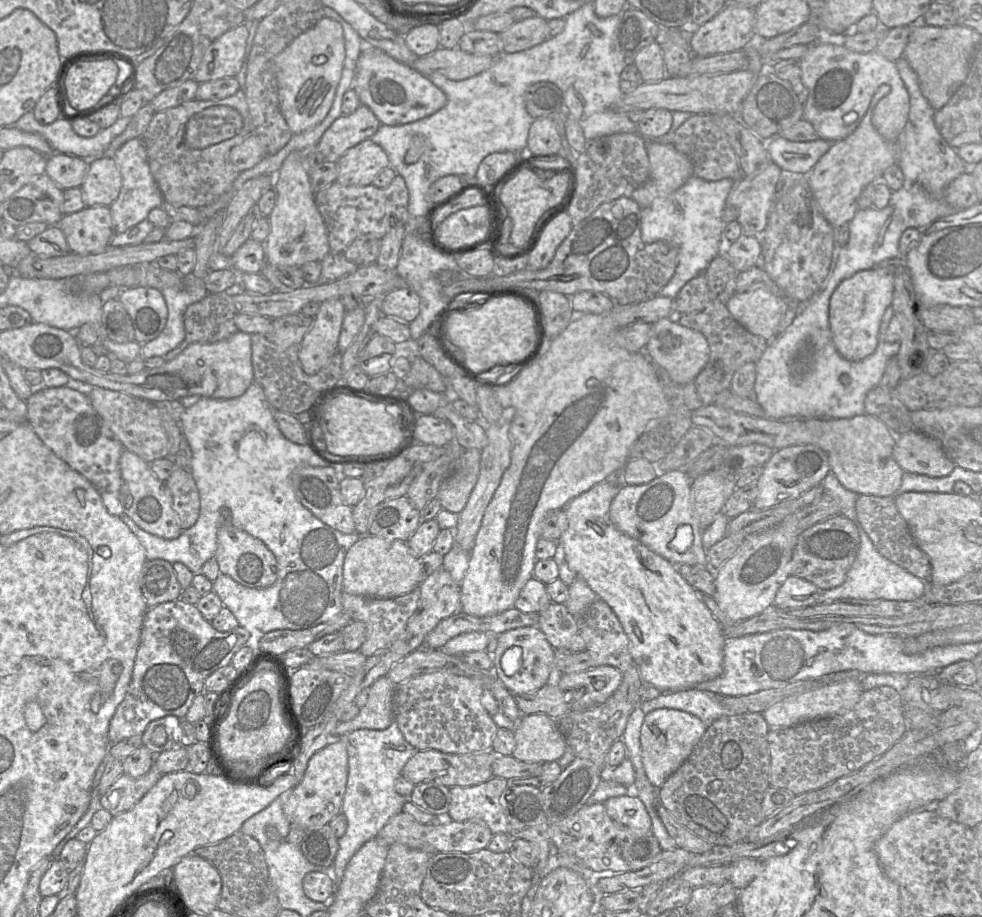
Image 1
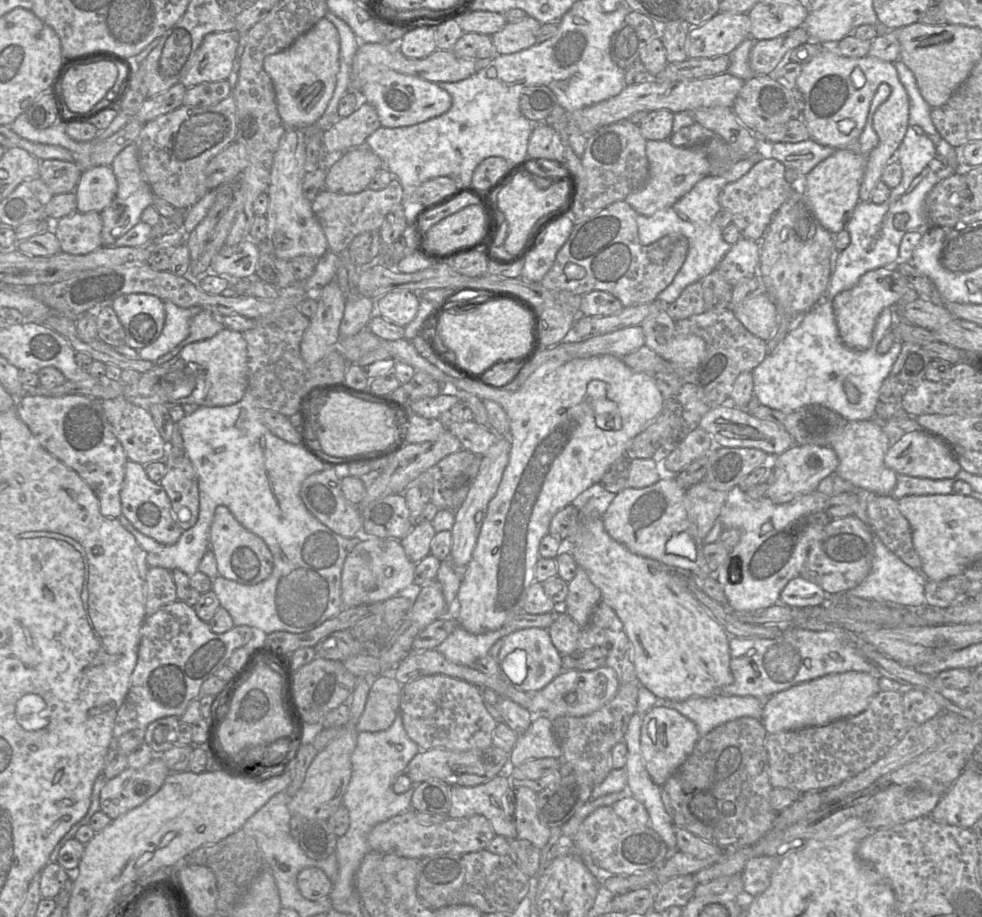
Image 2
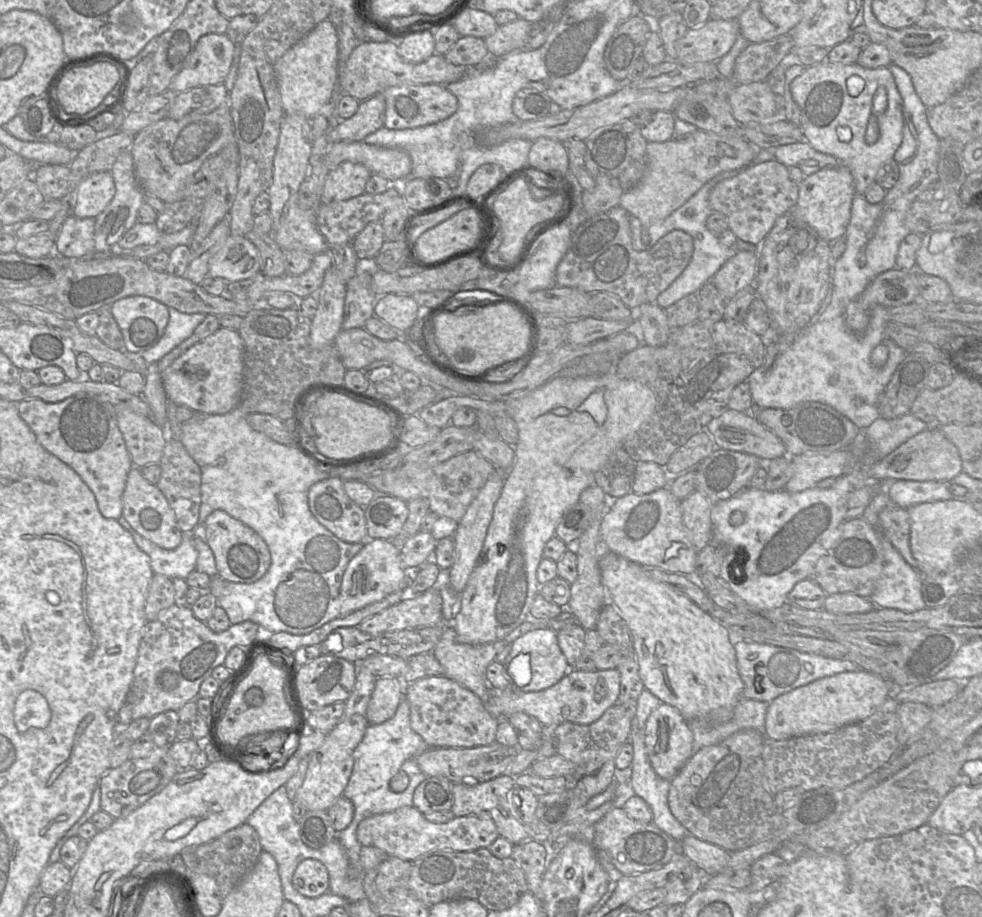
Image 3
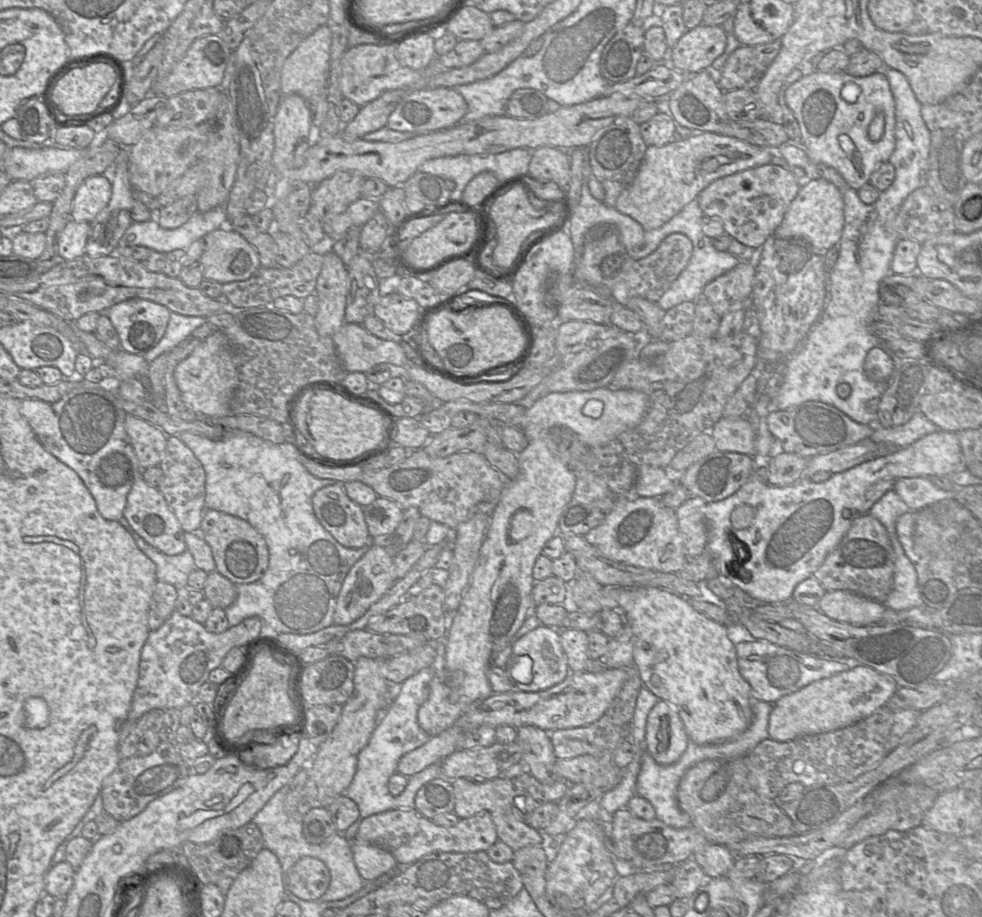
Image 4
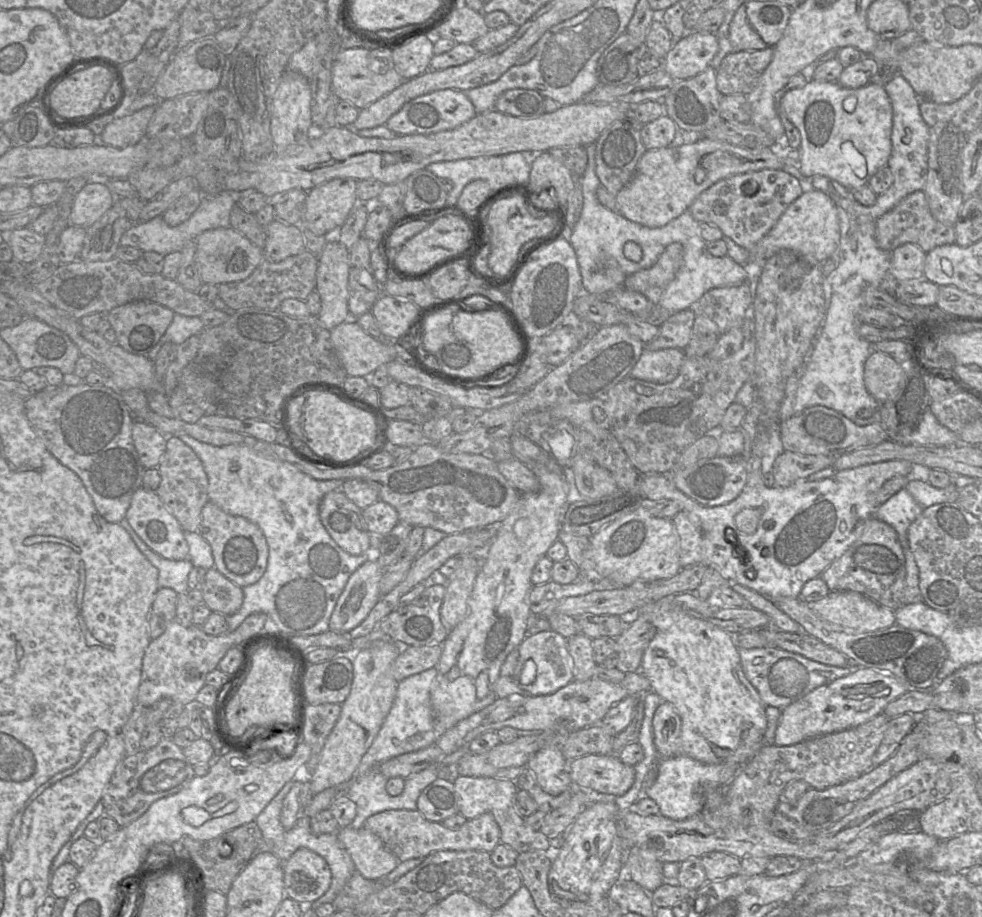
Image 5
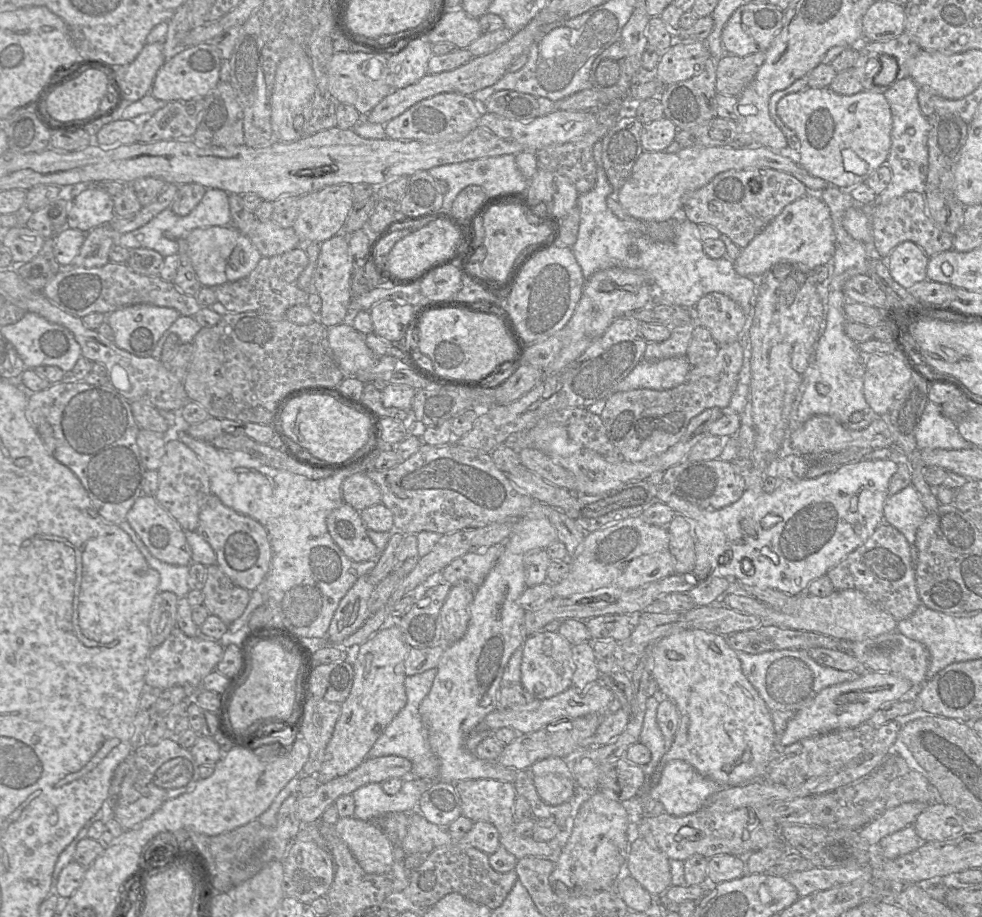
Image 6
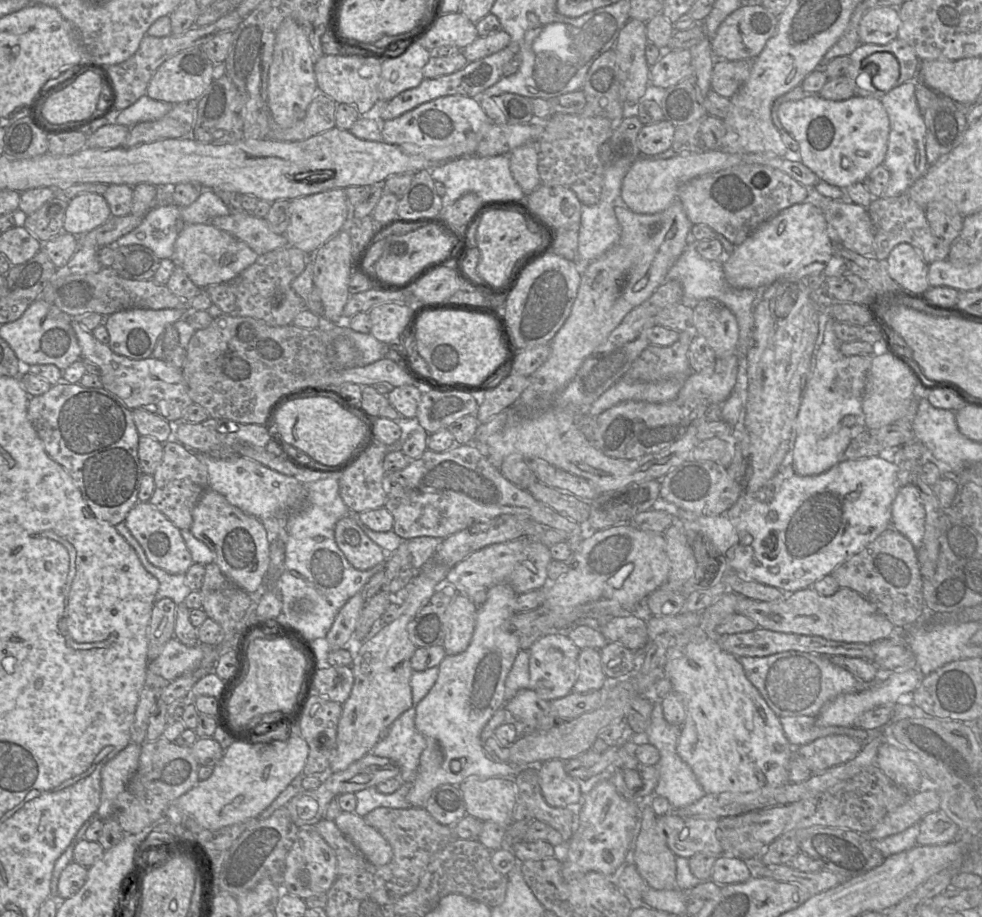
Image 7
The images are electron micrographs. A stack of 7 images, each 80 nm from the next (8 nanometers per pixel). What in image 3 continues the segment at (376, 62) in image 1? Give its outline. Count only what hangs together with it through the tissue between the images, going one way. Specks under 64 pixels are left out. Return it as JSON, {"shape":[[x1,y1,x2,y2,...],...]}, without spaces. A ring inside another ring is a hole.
{"shape":[[399,85,386,88,383,91,385,98,385,122,388,129,411,129,434,124,449,118,458,109,458,99,445,85]]}

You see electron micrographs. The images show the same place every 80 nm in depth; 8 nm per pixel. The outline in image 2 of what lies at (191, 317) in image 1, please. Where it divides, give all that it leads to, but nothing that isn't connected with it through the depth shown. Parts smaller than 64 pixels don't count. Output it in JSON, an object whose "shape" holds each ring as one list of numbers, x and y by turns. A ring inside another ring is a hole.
{"shape":[[203,309,191,320,190,331,187,338,178,344,172,351,161,356,155,364,161,365,169,361,188,344,210,339,215,336,219,331,225,328,224,317,225,316,219,313]]}

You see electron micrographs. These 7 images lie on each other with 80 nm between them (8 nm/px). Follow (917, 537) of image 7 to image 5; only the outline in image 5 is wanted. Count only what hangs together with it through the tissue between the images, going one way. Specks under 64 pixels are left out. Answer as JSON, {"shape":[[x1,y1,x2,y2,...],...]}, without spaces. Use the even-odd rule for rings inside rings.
{"shape":[[903,488,880,504,874,517,887,523,896,531,899,542,905,550,910,549,907,536,908,528,923,509,911,494]]}

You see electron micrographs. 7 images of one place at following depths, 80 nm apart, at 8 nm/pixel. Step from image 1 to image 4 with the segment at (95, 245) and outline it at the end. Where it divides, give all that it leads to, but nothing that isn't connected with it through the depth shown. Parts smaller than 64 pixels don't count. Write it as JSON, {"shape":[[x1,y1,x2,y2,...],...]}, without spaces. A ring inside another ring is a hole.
{"shape":[[69,220,62,230,58,242,58,255,62,261,71,261,84,256,90,235,90,223]]}

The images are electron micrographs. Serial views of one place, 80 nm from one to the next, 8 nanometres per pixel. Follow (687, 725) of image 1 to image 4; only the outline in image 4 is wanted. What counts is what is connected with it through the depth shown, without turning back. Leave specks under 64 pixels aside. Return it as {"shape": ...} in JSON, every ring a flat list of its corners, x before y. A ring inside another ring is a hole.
{"shape":[[660,700,647,718,647,752,659,765,671,765,680,759,689,741,677,711,669,703]]}

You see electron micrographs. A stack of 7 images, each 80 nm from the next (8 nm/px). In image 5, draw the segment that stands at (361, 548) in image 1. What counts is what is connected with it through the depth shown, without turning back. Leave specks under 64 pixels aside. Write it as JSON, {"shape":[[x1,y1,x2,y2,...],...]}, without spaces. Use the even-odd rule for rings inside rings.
{"shape":[[367,560,349,577,329,621,329,629,335,632,349,632,358,626,381,598,379,583,383,567,377,560]]}

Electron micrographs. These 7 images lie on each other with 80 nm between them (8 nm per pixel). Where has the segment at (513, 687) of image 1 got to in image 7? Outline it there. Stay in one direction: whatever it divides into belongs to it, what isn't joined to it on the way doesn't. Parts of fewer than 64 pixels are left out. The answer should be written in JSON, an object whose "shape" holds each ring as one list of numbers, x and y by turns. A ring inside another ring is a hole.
{"shape":[[546,634,529,648,529,689,547,701,562,698,572,692,578,676,580,649,566,634]]}

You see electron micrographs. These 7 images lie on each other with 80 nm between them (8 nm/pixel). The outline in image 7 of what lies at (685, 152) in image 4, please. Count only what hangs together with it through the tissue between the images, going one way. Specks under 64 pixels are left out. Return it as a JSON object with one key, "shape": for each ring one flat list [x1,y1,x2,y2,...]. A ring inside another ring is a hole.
{"shape":[[711,150,702,153,680,153,668,159,657,160,639,156,623,178,620,198,627,208,634,213,659,213,667,209,678,199,678,189,683,183,699,176,715,173,741,164,760,164,778,169,808,188,815,187,821,181,802,162,792,162,784,157,779,157,773,152,727,153,721,150]]}

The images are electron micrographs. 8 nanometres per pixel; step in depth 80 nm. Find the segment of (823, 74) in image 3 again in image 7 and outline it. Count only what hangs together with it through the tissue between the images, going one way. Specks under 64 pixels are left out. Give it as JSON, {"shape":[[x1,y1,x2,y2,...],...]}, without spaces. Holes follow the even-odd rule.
{"shape":[[808,94,800,100,782,103,777,113,783,128,799,144,802,164,830,185,846,190,855,183,863,182,874,168,883,165,888,149,890,121,879,98,853,96,834,101,824,99,819,94]]}

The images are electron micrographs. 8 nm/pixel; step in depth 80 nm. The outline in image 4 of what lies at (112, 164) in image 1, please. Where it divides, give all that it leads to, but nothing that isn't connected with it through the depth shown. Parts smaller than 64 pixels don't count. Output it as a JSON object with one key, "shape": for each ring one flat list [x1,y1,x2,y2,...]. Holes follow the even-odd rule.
{"shape":[[109,174,93,175,84,180,72,202,71,218,78,223,91,223,109,203,112,184]]}

